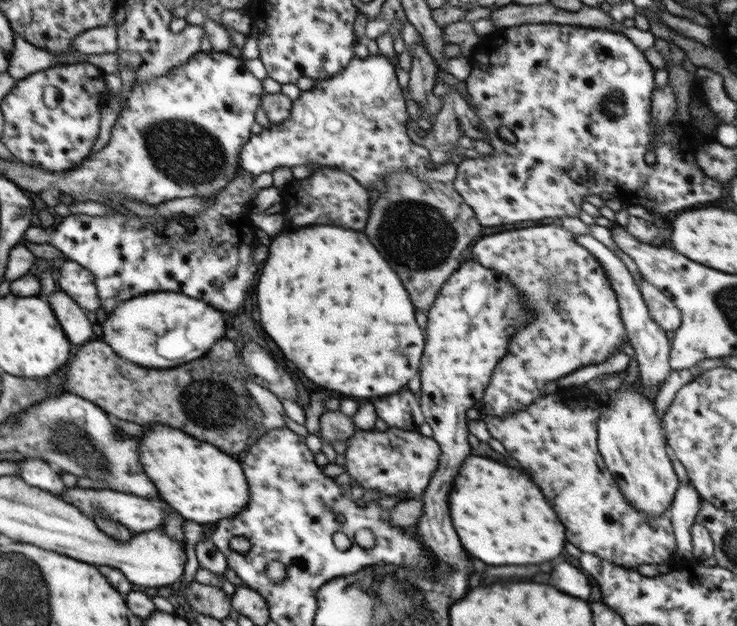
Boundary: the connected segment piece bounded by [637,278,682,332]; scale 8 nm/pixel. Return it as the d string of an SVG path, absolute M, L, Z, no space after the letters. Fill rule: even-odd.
M642 278L637 282L638 289L648 307L650 316L668 332L676 332L682 322L682 314L679 308L667 297L650 285L646 279Z

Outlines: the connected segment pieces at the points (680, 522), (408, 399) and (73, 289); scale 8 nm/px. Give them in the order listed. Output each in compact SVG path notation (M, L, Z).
M679 482L679 488L676 490L674 499L668 509L668 516L677 542L677 551L675 552L674 559L693 558L690 529L692 529L703 500L695 492L695 489L690 488L690 486L692 486L690 482Z
M409 389L386 396L382 400L372 400L378 418L382 418L389 427L407 431L418 431L425 423L421 402Z
M67 259L58 268L60 271L60 289L66 293L78 306L86 312L98 310L101 307L100 298L90 270L80 266L78 262Z

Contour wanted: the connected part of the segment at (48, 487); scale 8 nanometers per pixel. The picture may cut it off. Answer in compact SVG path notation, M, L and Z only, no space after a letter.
M25 459L20 462L18 476L22 477L30 486L36 486L41 490L50 491L54 495L68 490L62 474L42 459Z

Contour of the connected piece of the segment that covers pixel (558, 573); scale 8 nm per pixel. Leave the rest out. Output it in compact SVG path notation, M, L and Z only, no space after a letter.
M558 564L554 566L552 574L550 574L550 584L570 596L576 598L589 598L592 590L591 583L586 574L570 564Z

